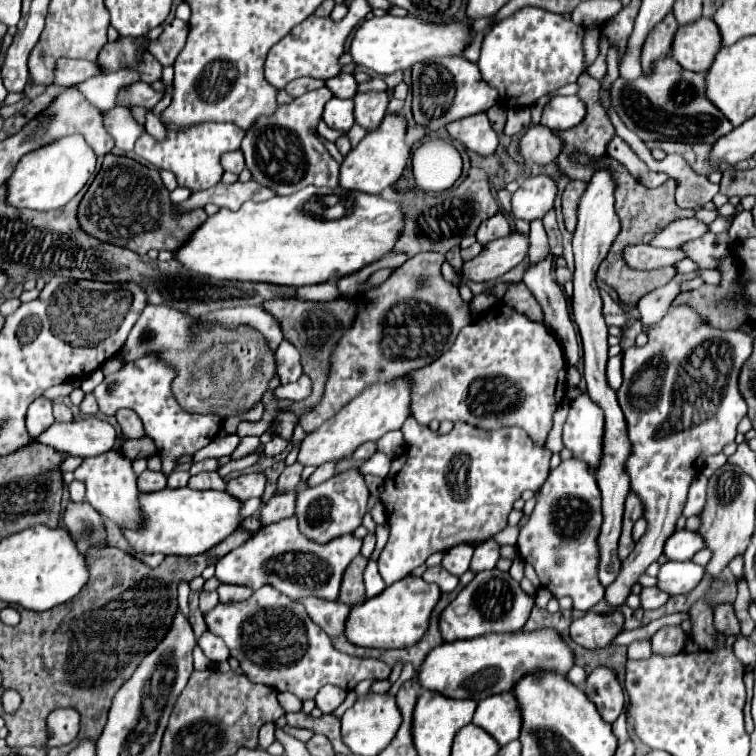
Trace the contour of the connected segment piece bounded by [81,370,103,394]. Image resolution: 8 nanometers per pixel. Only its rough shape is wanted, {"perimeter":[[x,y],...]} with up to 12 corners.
{"perimeter":[[101,370],[93,374],[81,382],[81,390],[85,394],[93,392],[101,380]]}

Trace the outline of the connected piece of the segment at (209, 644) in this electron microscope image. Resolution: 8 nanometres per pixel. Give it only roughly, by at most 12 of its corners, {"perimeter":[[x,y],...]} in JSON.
{"perimeter":[[211,632],[197,644],[211,662],[225,662],[229,648]]}

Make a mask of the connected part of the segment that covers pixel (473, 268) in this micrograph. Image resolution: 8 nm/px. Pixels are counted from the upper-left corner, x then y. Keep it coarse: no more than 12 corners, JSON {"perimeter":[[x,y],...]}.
{"perimeter":[[513,232],[489,242],[477,258],[441,272],[447,282],[491,282],[517,266],[529,238]]}

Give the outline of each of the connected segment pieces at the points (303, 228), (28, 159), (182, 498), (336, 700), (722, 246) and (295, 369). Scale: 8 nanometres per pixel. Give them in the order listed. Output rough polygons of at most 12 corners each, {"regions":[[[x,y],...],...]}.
{"regions":[[[307,186],[219,210],[175,252],[217,278],[323,284],[389,254],[393,200]],[[79,134],[25,154],[7,202],[65,206],[95,172]],[[219,490],[141,494],[131,548],[195,556],[241,526]],[[323,686],[317,696],[317,708],[331,714],[343,704],[347,690]],[[707,232],[687,242],[683,250],[699,268],[719,270],[729,254],[729,234]],[[291,342],[275,352],[281,384],[295,382],[303,370]]]}

